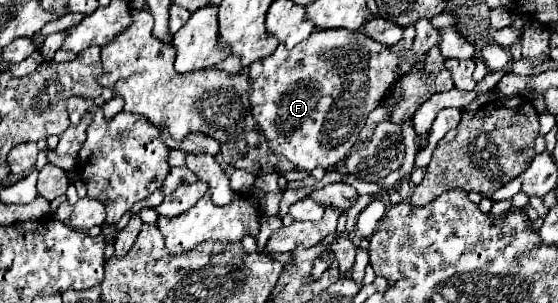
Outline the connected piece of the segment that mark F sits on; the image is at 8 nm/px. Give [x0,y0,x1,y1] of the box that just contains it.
[249,18,441,172]

